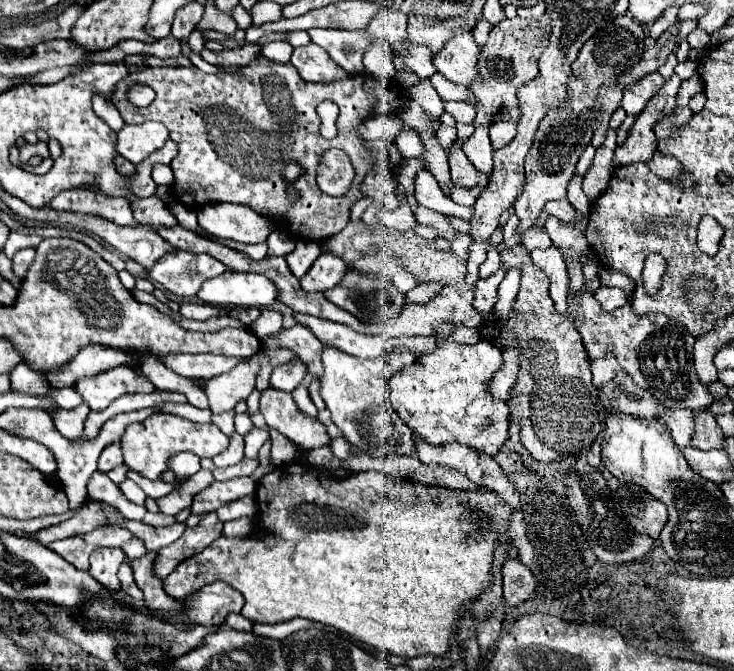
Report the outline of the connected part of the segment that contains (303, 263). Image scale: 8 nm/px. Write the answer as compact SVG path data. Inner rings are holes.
M299 240L297 248L285 256L291 272L301 278L305 276L305 272L309 270L309 266L313 266L313 260L317 260L317 256L321 254L321 246L313 240Z

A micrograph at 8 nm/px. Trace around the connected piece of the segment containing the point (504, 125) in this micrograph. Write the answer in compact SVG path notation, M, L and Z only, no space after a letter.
M501 120L501 124L493 124L493 128L489 128L489 138L495 150L509 144L515 134L517 134L517 120Z

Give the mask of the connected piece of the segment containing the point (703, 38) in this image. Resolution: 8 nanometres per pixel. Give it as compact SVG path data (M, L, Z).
M695 28L695 30L687 36L687 42L689 42L691 48L703 50L703 48L707 48L707 44L709 44L709 34L707 34L705 30L701 30L701 28Z

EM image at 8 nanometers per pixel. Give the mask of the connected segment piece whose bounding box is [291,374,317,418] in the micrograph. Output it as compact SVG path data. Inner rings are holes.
M307 374L307 376L303 378L303 382L295 388L295 392L293 392L291 396L293 396L293 400L295 400L297 408L299 408L305 416L315 418L315 416L317 416L317 408L315 408L315 404L313 404L313 400L311 400L311 396L309 396L309 390L307 390L311 380L313 380L313 378L311 378L311 374Z

